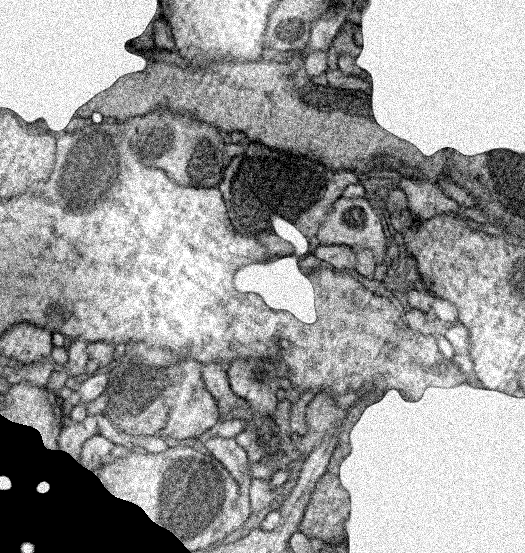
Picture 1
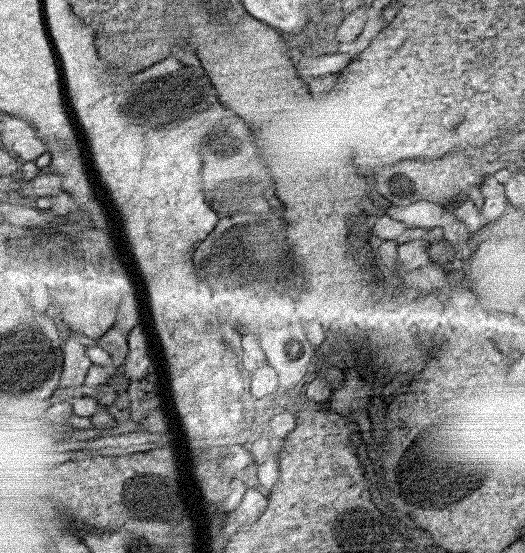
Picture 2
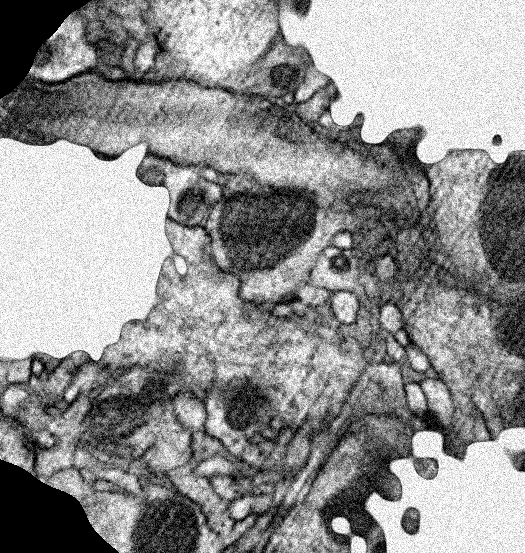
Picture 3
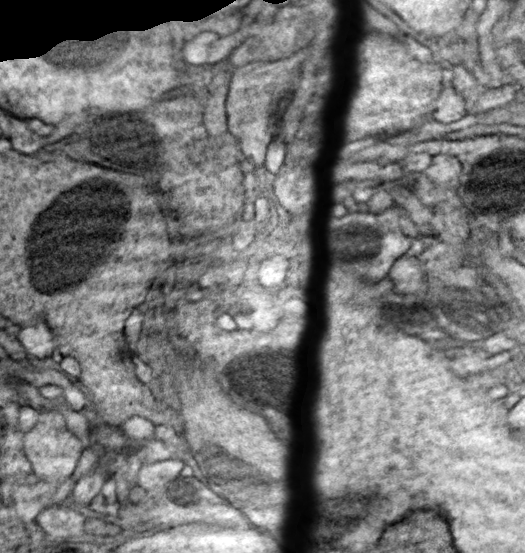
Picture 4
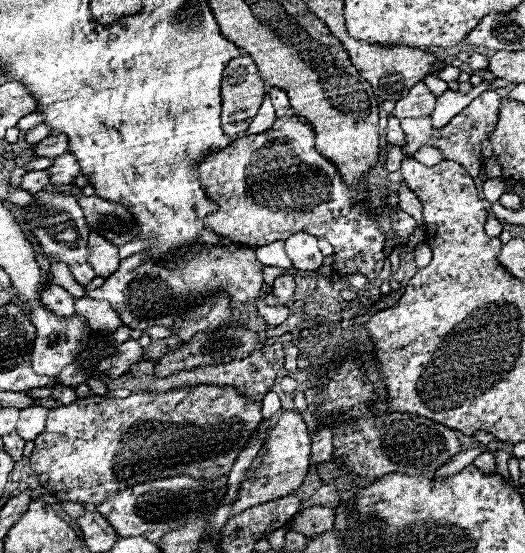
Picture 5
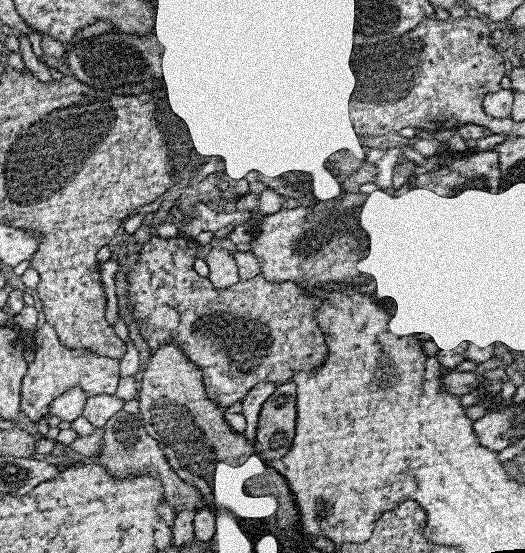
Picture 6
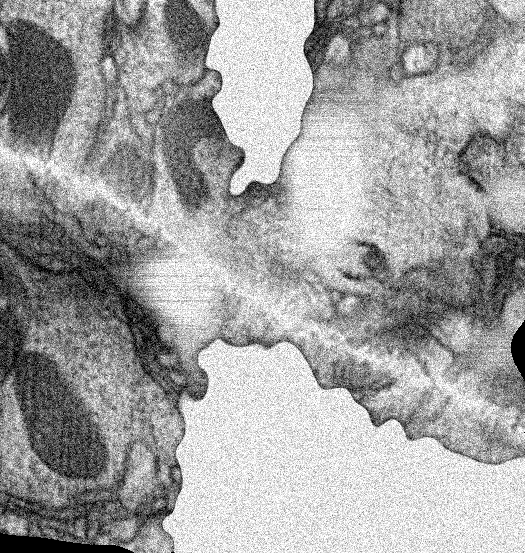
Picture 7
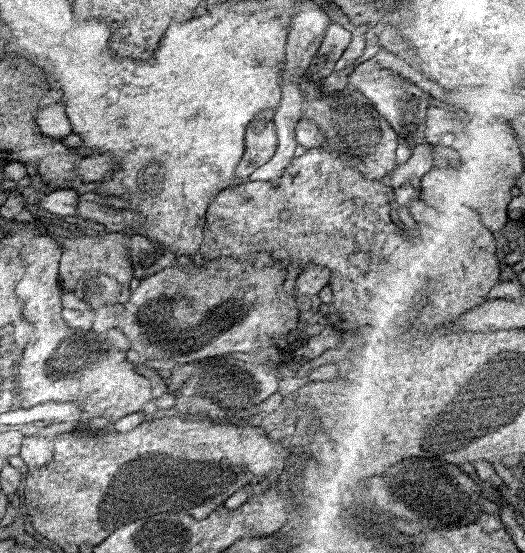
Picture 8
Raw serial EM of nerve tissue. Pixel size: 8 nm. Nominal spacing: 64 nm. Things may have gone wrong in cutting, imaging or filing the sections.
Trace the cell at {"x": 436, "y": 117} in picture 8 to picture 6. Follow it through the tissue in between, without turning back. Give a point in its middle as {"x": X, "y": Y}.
{"x": 88, "y": 444}

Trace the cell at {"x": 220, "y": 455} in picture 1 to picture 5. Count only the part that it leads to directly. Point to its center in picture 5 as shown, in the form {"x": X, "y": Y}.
{"x": 55, "y": 298}

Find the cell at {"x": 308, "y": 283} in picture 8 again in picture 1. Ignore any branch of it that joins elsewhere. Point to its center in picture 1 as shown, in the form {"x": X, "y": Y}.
{"x": 353, "y": 223}

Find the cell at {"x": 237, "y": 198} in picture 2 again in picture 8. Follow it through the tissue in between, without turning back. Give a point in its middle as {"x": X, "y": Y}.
{"x": 261, "y": 139}

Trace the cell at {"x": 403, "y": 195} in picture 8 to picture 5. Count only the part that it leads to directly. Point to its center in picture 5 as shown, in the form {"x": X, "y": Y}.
{"x": 395, "y": 157}

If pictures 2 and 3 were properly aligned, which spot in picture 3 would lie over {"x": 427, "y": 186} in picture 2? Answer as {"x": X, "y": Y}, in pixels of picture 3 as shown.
{"x": 301, "y": 55}

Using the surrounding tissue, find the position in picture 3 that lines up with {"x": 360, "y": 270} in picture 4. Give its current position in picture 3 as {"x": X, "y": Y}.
{"x": 226, "y": 386}

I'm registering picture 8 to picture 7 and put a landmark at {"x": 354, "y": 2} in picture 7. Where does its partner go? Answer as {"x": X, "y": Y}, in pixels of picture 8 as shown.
{"x": 9, "y": 196}

